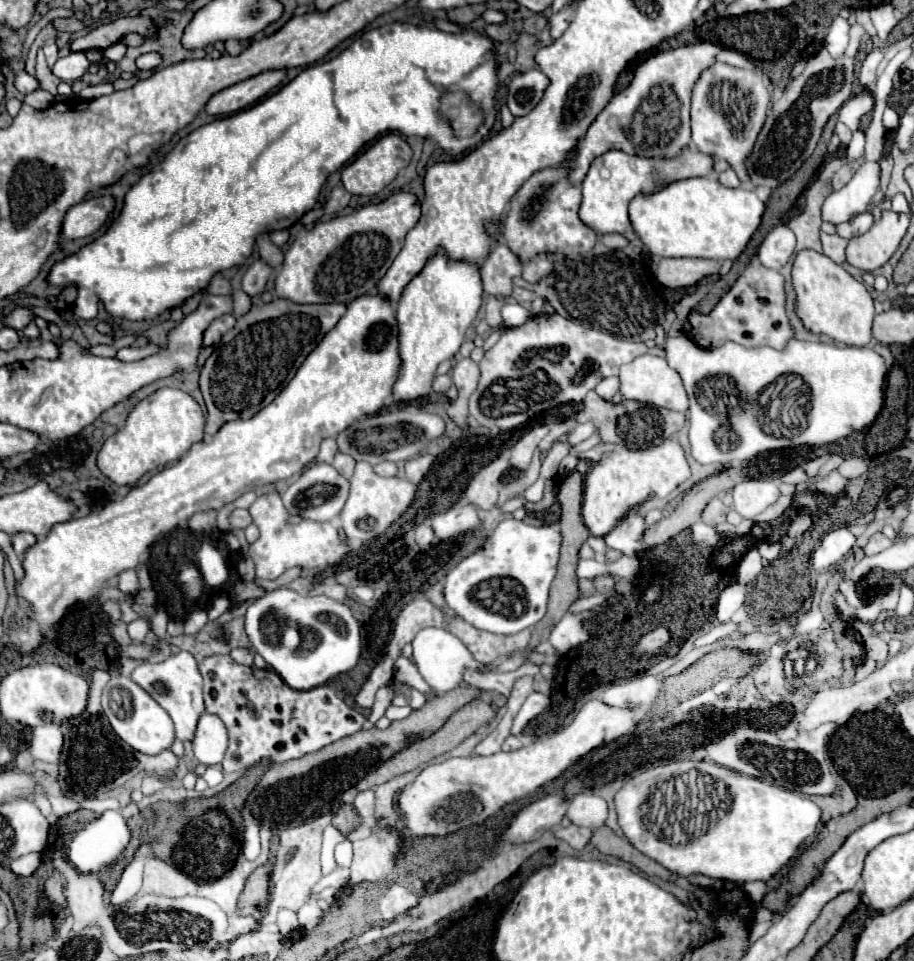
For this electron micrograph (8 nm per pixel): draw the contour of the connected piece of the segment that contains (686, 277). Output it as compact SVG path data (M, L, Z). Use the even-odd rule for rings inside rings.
M659 258L651 264L655 278L667 288L689 288L701 278L719 274L721 262L705 258Z

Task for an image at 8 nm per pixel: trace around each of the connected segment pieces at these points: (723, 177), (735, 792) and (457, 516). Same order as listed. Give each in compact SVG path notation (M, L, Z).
M731 168L719 174L719 182L721 182L723 186L727 186L727 188L739 188L739 186L741 186L741 180L735 176L735 172L733 172Z
M691 760L655 766L631 778L617 792L615 808L627 840L647 858L681 876L703 874L737 884L773 878L797 854L799 846L817 834L817 822L821 822L821 808L807 796L753 776L743 776L713 762Z
M457 504L457 506L449 508L447 512L433 516L431 526L439 540L459 536L463 532L469 532L471 528L479 528L477 510L475 510L475 506L469 506L469 504L461 504L461 506Z

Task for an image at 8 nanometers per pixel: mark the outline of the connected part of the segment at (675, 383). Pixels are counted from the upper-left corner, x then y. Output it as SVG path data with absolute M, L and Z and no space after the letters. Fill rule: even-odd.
M643 354L643 356L637 356L633 362L623 364L619 368L619 382L621 382L619 392L625 400L637 400L643 404L653 404L653 406L677 410L677 412L687 410L687 392L683 388L681 376L667 364L663 356Z

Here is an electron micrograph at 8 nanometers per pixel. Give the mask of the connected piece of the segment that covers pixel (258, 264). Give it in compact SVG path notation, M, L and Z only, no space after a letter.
M255 260L243 276L243 292L247 292L249 296L259 296L265 290L271 272L273 270L263 260Z

